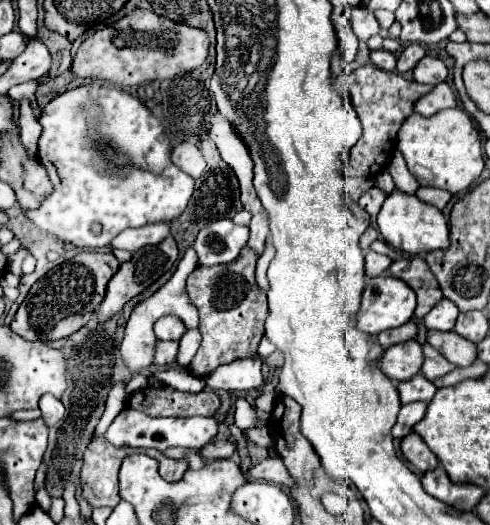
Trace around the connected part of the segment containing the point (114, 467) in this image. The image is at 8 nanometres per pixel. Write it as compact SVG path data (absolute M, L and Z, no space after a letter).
M92 434L90 444L84 450L84 464L80 472L82 496L92 508L114 508L120 502L118 470L122 460L132 452L132 448L114 448L106 438Z

